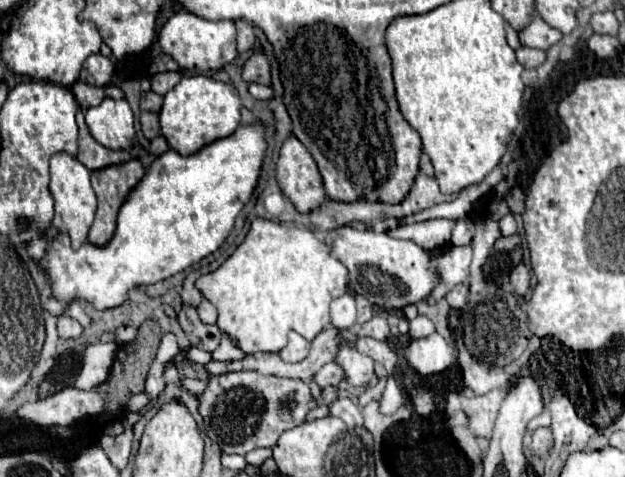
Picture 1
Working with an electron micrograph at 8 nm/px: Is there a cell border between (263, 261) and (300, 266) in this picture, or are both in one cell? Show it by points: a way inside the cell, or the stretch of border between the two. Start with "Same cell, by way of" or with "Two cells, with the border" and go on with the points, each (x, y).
Same cell, by way of (282, 260)

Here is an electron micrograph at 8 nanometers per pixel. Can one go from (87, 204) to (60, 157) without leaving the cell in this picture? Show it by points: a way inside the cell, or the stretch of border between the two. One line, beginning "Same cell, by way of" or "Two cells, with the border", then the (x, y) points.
Same cell, by way of (77, 209)

